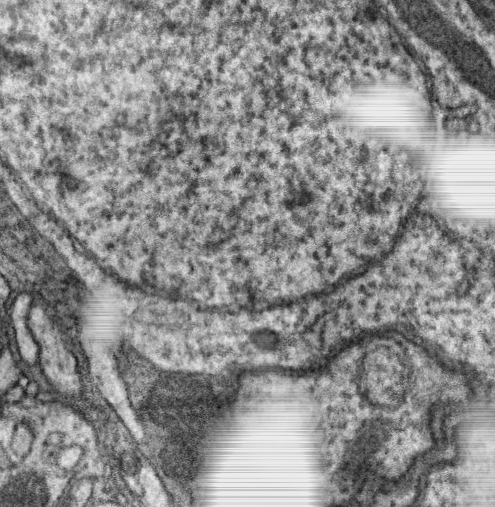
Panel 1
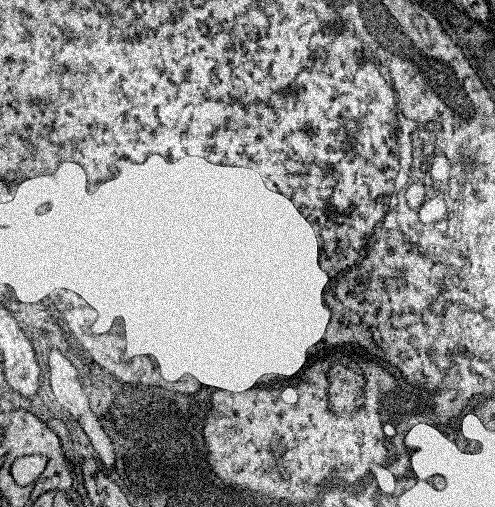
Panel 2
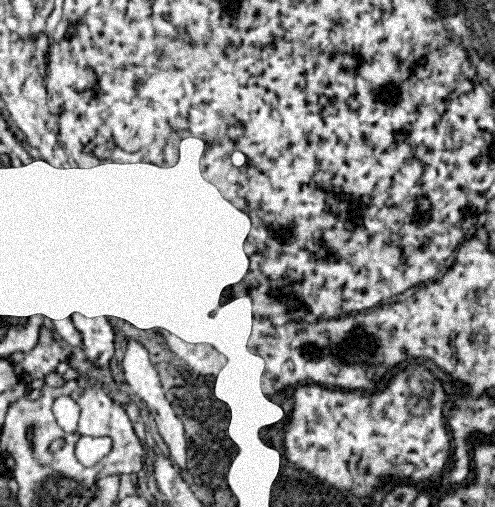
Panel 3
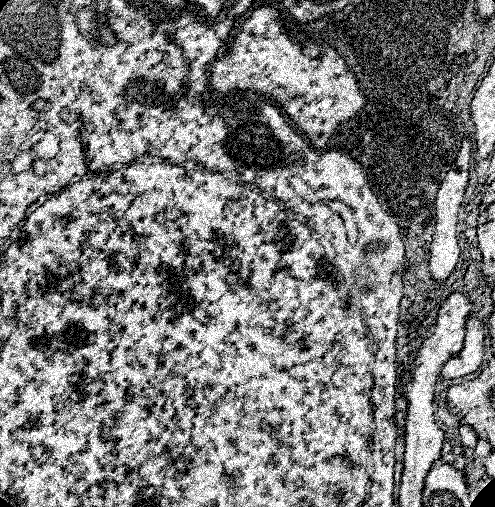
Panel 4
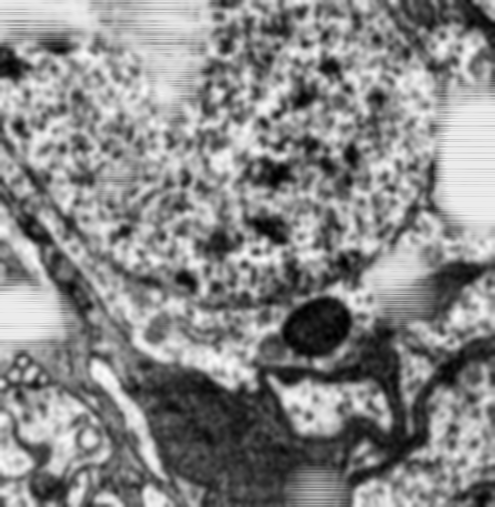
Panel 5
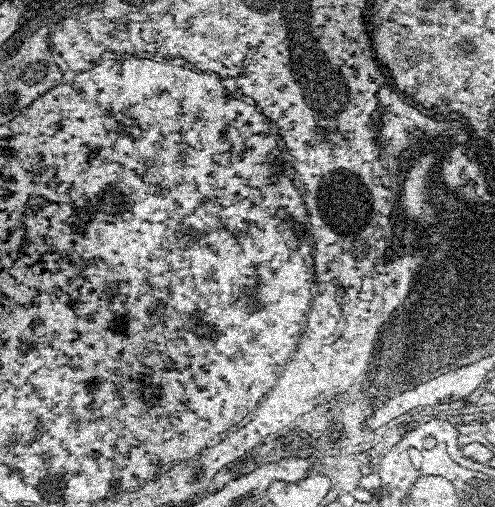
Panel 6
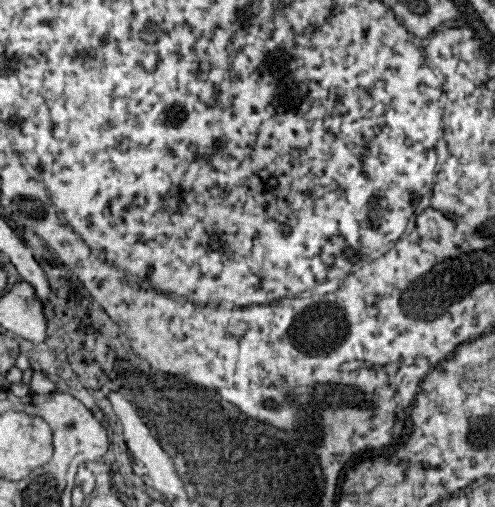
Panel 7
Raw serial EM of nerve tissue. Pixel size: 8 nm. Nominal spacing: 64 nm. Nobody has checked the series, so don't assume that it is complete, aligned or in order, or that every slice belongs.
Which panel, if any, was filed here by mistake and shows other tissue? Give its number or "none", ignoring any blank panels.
none

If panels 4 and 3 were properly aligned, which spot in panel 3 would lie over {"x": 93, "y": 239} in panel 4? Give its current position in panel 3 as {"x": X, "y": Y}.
{"x": 432, "y": 181}

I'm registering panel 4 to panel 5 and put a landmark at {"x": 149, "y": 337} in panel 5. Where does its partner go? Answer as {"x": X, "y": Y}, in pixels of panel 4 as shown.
{"x": 386, "y": 247}

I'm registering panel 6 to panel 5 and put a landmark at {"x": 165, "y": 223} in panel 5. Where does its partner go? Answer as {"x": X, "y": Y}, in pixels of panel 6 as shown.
{"x": 225, "y": 344}

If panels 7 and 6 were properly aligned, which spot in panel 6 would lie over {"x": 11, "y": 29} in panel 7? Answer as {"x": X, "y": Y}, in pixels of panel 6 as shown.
{"x": 16, "y": 478}

